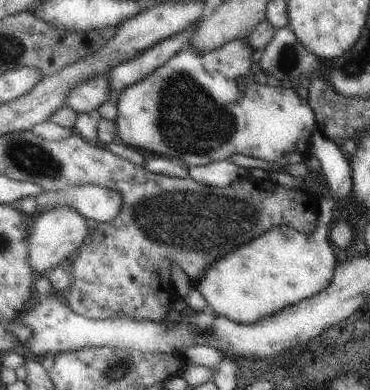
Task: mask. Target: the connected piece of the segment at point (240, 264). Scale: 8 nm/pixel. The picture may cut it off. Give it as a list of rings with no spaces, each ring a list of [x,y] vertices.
[[[325,194],[317,200],[317,203],[321,209],[317,219],[318,225],[313,234],[303,234],[297,232],[295,228],[286,226],[275,227],[258,239],[253,239],[253,242],[239,247],[233,251],[233,254],[219,259],[205,271],[204,279],[198,280],[197,285],[193,287],[199,290],[207,303],[213,307],[215,310],[213,315],[224,316],[237,324],[254,325],[259,319],[321,294],[330,285],[338,263],[335,253],[333,253],[334,249],[332,248],[334,247],[329,241],[327,229],[333,219],[331,217],[333,209],[337,209],[340,202],[333,195]]]

